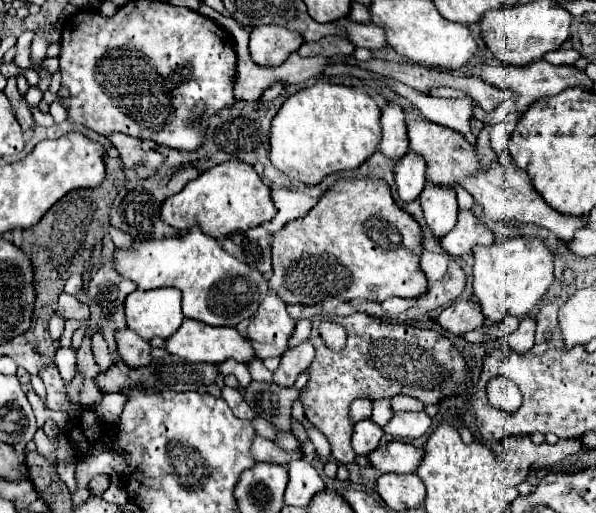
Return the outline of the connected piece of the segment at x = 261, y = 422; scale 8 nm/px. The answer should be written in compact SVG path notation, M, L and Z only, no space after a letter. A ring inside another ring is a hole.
M256 416L254 420L252 420L252 426L254 426L254 430L258 432L258 436L262 436L262 438L268 438L268 440L276 440L276 434L278 434L278 430L268 422L268 420L264 420L264 418L260 418L260 416Z

